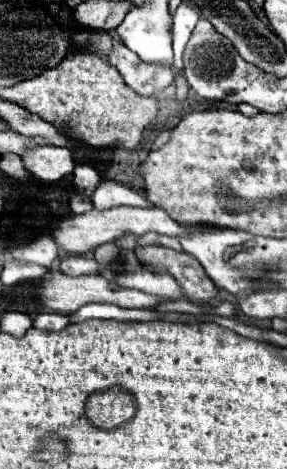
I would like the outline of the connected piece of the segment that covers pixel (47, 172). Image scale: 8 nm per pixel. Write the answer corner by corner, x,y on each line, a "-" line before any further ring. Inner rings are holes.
53,147
53,149
35,149
33,153
25,153
27,169
45,183
59,181
73,173
75,163
71,149

